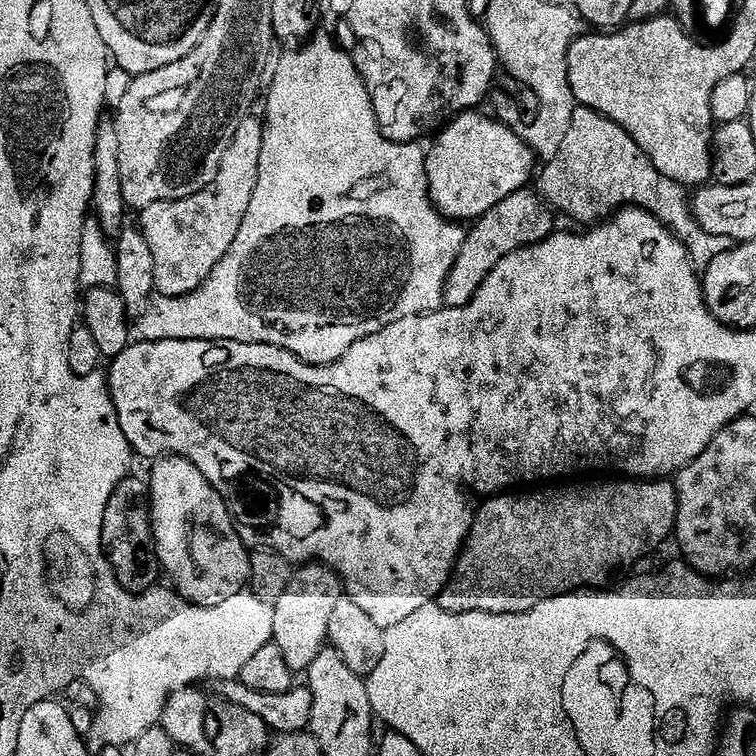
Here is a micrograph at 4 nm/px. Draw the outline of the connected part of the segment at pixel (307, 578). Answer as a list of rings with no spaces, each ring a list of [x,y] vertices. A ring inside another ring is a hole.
[[[309,562],[293,571],[286,594],[282,594],[274,606],[272,635],[272,643],[282,650],[286,666],[290,666],[293,674],[307,673],[314,658],[318,658],[320,651],[328,644],[330,617],[344,595],[339,574],[322,563]]]

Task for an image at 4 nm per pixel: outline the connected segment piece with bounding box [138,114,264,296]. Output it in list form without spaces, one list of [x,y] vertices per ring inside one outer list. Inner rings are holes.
[[[256,114],[242,118],[242,126],[222,154],[216,181],[211,188],[198,190],[190,198],[154,202],[139,213],[138,227],[154,254],[154,282],[156,292],[162,296],[185,296],[202,286],[206,278],[226,258],[226,250],[234,246],[242,218],[250,210],[254,186],[258,186],[258,166],[262,162],[264,122]]]

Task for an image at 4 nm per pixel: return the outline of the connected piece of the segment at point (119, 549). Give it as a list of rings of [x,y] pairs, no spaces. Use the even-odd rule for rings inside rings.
[[[129,474],[110,494],[106,514],[102,518],[102,546],[118,582],[127,590],[143,594],[157,587],[161,579],[160,559],[156,556],[156,543],[152,537],[152,495],[147,479]]]

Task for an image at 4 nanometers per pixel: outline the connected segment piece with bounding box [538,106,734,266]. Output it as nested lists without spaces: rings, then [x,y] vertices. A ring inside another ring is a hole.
[[[577,106],[558,154],[554,154],[554,158],[547,161],[543,168],[539,173],[539,195],[549,208],[559,215],[561,212],[577,220],[580,223],[577,225],[595,225],[609,219],[620,209],[631,206],[644,208],[661,220],[683,242],[688,257],[697,266],[714,262],[718,254],[726,254],[726,250],[734,247],[730,238],[706,234],[694,218],[690,196],[684,185],[666,178],[666,174],[659,172],[654,162],[650,162],[638,142],[622,130],[622,126],[594,110]]]

